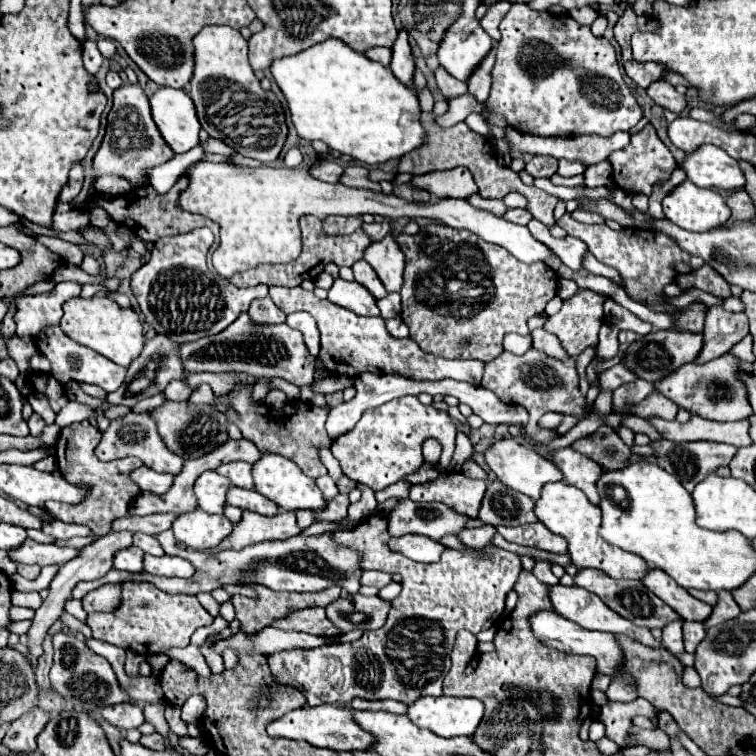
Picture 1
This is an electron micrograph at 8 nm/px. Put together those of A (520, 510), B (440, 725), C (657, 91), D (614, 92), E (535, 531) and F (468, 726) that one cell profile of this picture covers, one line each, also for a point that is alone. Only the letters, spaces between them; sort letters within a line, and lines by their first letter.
A
B F
C
D
E

